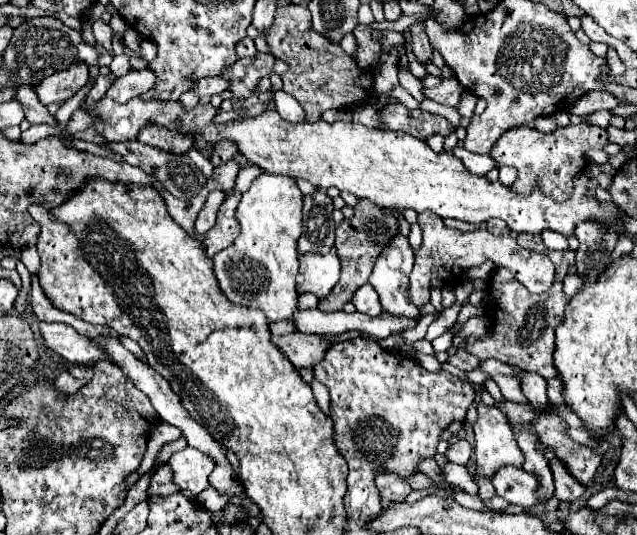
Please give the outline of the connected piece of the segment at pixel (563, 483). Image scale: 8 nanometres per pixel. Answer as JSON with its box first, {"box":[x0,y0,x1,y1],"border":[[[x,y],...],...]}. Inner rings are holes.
{"box":[538,443,584,503],"border":[[[538,443],[538,447],[540,447],[540,451],[546,455],[546,459],[548,459],[548,463],[550,463],[550,469],[552,469],[552,475],[554,475],[554,487],[556,487],[554,495],[556,495],[560,501],[566,501],[566,503],[572,503],[572,501],[576,501],[578,497],[582,497],[584,485],[580,485],[580,483],[566,471],[566,467],[562,467],[560,459],[556,459],[554,453],[552,453],[548,447],[544,447],[542,443]]]}

